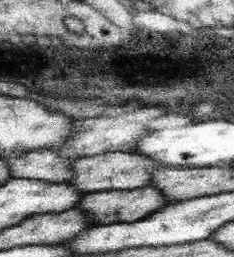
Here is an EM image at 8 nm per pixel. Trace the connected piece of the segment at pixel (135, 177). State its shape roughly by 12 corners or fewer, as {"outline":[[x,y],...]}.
{"outline":[[134,152],[70,162],[80,193],[151,187],[161,162]]}

